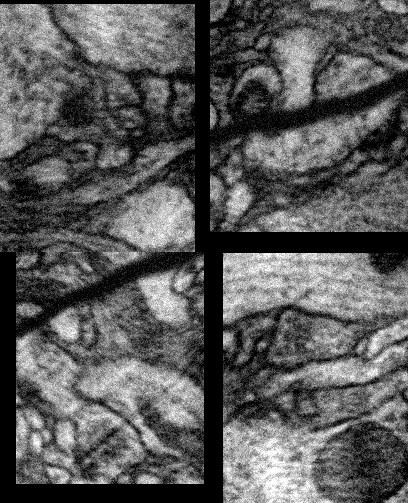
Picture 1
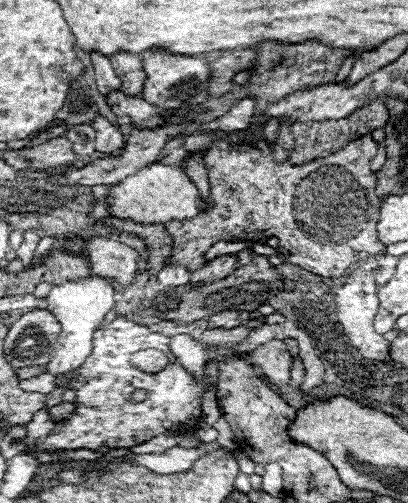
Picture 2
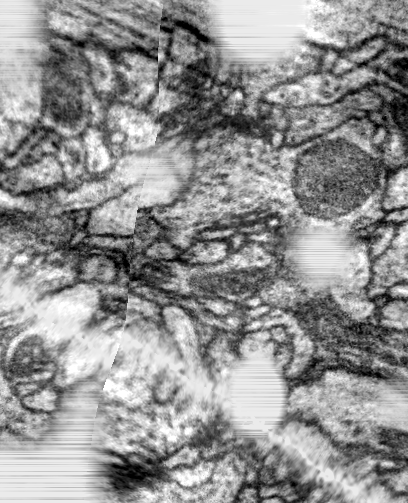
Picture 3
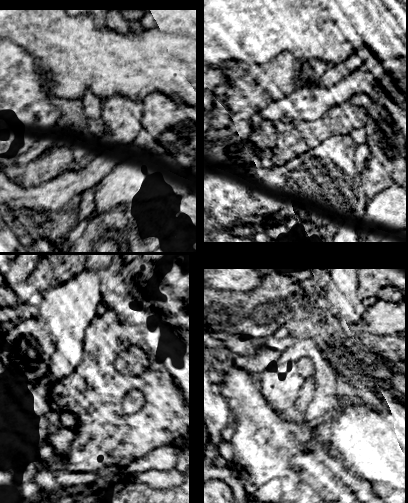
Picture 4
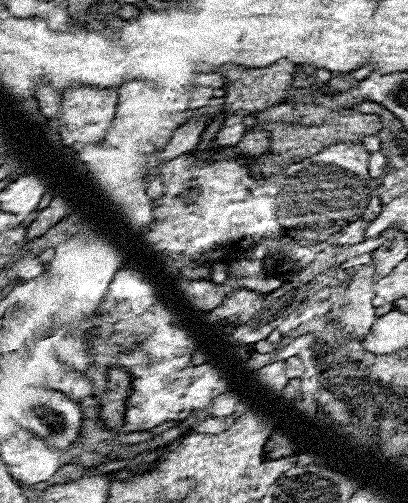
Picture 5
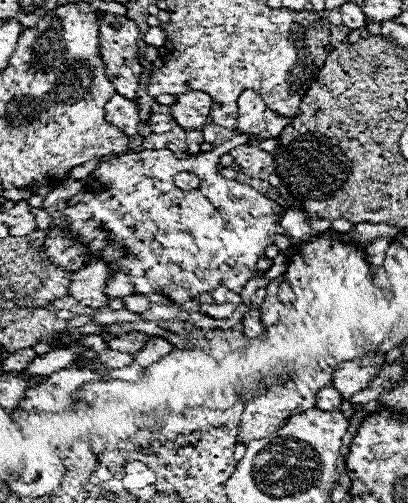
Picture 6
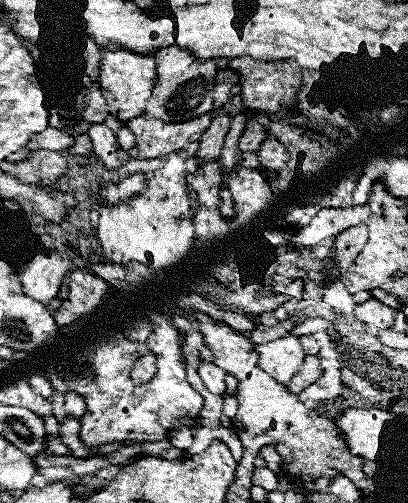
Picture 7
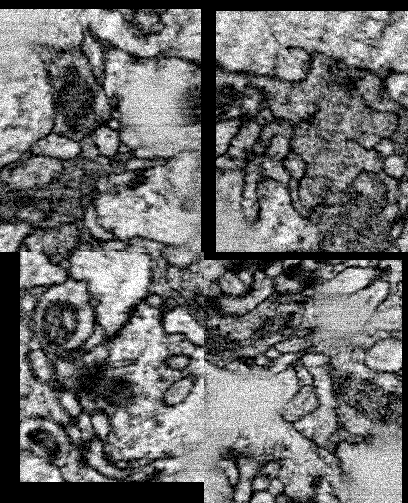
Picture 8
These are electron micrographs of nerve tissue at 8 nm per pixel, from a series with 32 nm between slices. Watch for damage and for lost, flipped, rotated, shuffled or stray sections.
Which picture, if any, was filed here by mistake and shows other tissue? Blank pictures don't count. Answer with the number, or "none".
6

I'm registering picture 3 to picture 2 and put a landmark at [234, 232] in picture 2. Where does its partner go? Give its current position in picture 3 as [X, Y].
[223, 218]

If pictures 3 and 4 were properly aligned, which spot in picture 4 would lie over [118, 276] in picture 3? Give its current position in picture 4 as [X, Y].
[116, 259]

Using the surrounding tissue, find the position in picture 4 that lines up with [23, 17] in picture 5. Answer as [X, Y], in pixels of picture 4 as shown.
[74, 16]

